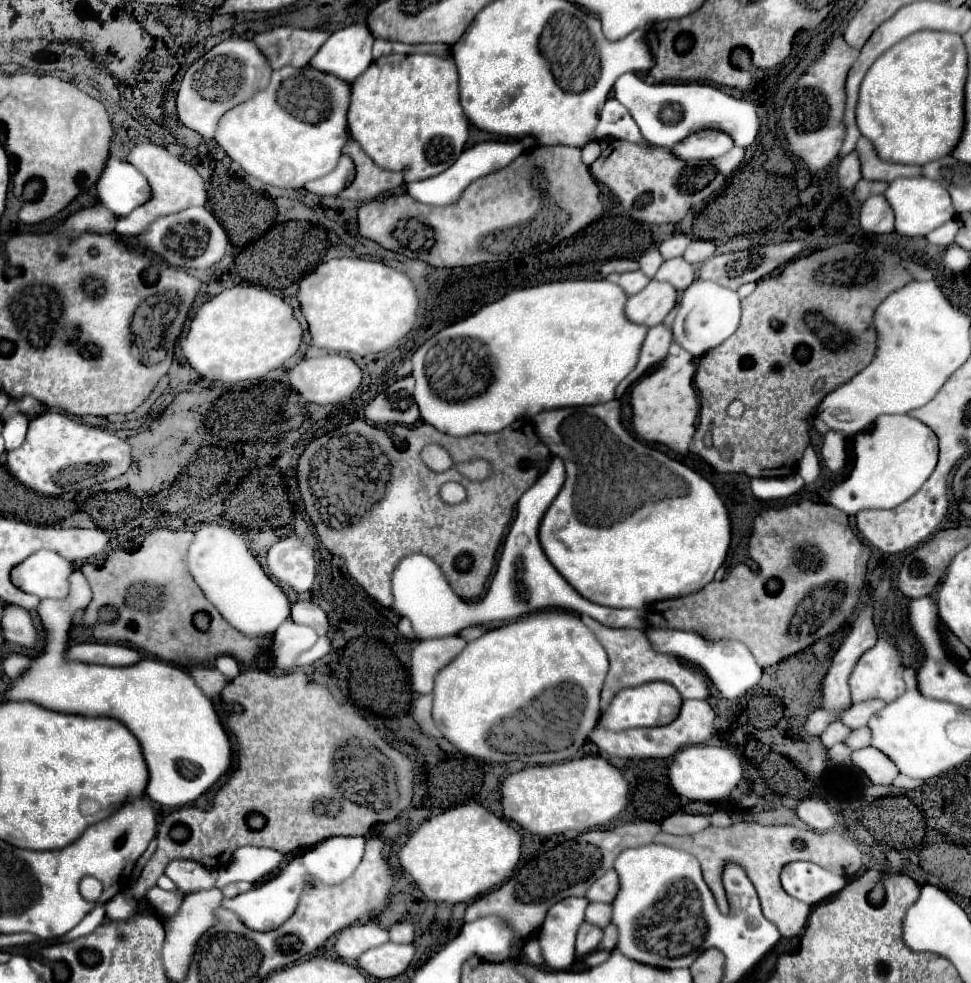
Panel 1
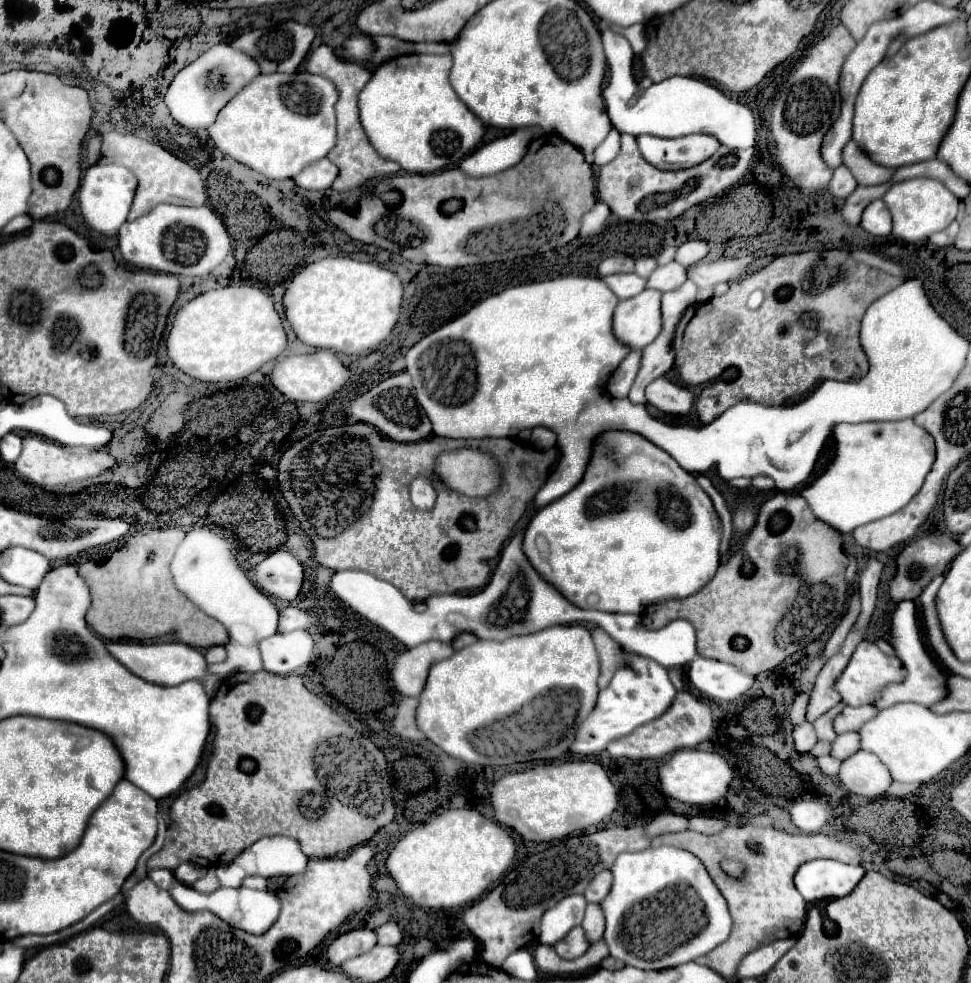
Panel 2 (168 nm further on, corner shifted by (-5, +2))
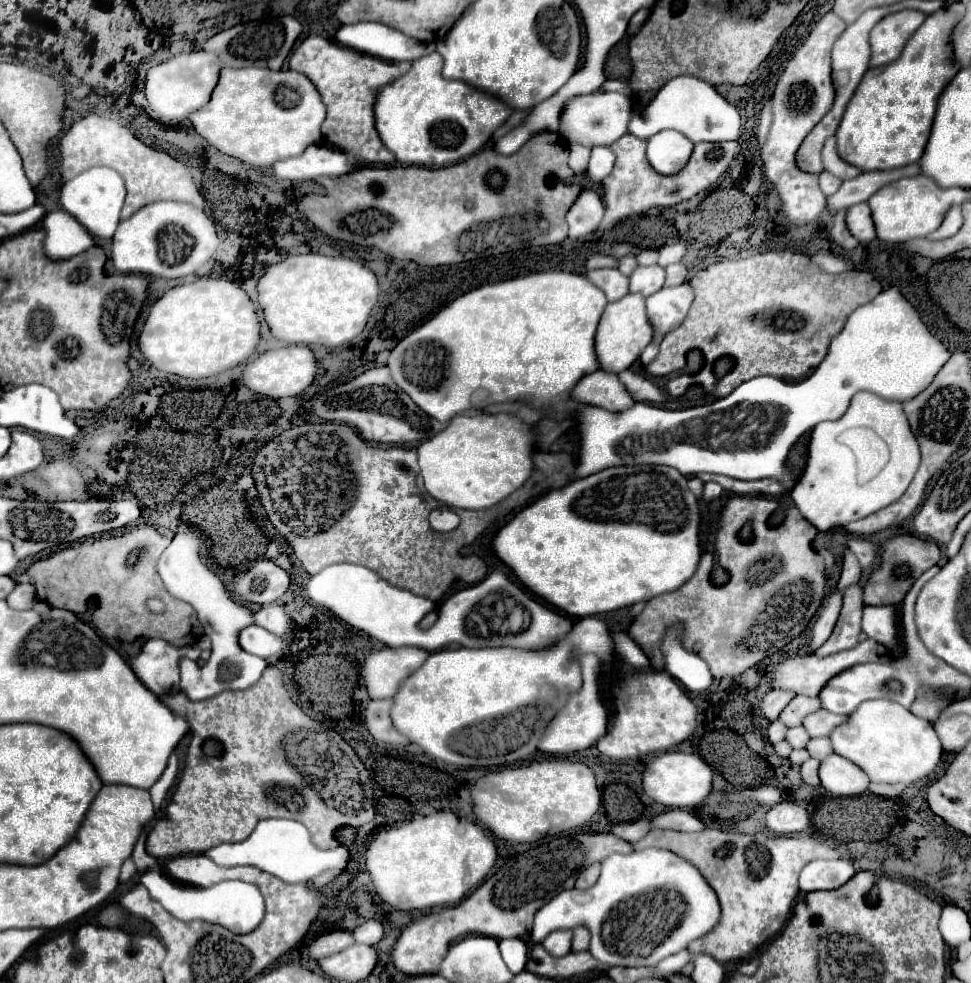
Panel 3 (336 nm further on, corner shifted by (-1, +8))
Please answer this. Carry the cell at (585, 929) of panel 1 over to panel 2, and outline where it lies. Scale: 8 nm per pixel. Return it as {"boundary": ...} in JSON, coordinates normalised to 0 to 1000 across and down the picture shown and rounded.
{"boundary":[[[594,942],[594,944],[590,944],[576,960],[572,960],[572,966],[574,966],[574,970],[576,970],[578,975],[590,977],[590,975],[600,973],[600,968],[605,968],[607,962],[609,962],[609,960],[607,960],[600,944]]]}

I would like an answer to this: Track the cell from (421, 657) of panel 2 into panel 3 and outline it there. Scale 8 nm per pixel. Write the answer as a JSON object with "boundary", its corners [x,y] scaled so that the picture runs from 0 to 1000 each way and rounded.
{"boundary":[[[394,659],[384,663],[372,675],[372,690],[374,698],[382,712],[403,710],[411,696],[423,688],[442,663],[434,659]]]}

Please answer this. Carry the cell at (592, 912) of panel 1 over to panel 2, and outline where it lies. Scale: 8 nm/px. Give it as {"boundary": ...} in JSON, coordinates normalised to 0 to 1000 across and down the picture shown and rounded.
{"boundary":[[[607,920],[605,922],[605,928],[602,928],[602,936],[598,940],[605,948],[605,954],[607,958],[615,958],[617,954],[621,954],[621,948],[623,948],[623,936],[621,936],[621,924],[619,920]]]}

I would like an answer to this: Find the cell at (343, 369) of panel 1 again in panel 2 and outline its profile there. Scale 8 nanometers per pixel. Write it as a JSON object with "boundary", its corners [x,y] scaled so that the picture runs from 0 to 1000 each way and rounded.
{"boundary":[[[326,356],[322,360],[312,362],[298,362],[291,368],[287,368],[279,380],[281,393],[302,409],[314,409],[314,405],[318,405],[318,409],[341,407],[345,399],[359,389],[359,385],[361,385],[359,374],[341,356]]]}

